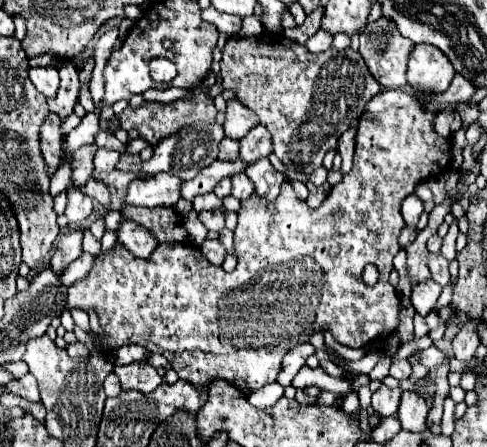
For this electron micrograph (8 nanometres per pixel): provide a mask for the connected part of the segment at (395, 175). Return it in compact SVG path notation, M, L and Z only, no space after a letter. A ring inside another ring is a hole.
M384 89L380 91L368 105L366 111L362 113L360 121L358 121L358 133L356 133L356 151L354 151L354 165L352 171L344 175L342 183L338 183L336 187L332 187L332 191L328 193L328 197L322 201L322 205L318 209L310 209L304 201L298 201L290 181L282 183L280 195L274 203L258 197L258 195L250 195L248 199L240 201L240 209L238 209L238 225L236 225L236 233L234 233L234 251L238 257L238 265L234 271L224 271L218 265L212 265L208 259L202 259L202 253L198 247L194 245L184 245L184 243L160 243L154 253L148 259L140 259L130 255L130 251L126 251L120 243L114 247L112 253L100 253L92 271L76 281L74 285L68 287L68 301L66 301L66 309L82 309L86 313L94 311L102 329L106 331L106 339L104 339L104 351L112 351L120 345L142 345L146 347L150 353L162 353L170 363L174 363L174 371L178 373L180 379L192 383L196 389L204 391L208 387L208 383L216 377L226 379L226 381L234 381L234 379L244 379L250 391L256 391L260 387L264 387L266 383L274 383L278 373L282 371L282 357L296 345L306 343L308 337L320 329L328 329L334 339L340 345L346 347L362 347L368 341L376 341L376 339L384 339L390 333L396 331L398 321L400 321L400 297L396 295L396 289L388 283L388 273L392 269L392 259L396 255L396 251L400 249L398 245L398 233L404 227L402 215L400 215L400 201L414 193L414 187L418 181L428 179L432 175L444 173L444 169L450 165L450 141L440 137L434 129L432 129L432 119L434 115L424 115L422 107L418 107L418 103L414 103L414 95L402 91L402 89ZM364 265L376 265L380 271L380 281L374 287L364 285L362 281L362 269Z

